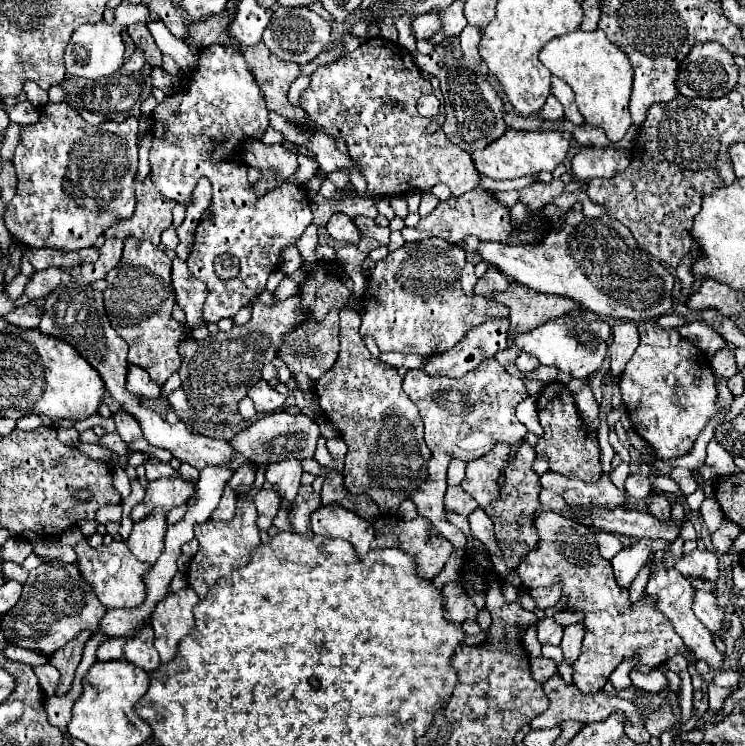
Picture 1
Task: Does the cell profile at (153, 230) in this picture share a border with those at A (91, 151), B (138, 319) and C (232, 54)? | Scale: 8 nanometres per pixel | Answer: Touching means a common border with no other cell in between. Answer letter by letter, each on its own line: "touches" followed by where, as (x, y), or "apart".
A: touches (133, 210)
B: touches (141, 240)
C: touches (158, 191)

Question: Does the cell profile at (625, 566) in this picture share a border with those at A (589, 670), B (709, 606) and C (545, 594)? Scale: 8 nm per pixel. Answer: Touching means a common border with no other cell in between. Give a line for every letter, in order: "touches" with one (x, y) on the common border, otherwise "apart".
A: touches (615, 578)
B: apart
C: apart

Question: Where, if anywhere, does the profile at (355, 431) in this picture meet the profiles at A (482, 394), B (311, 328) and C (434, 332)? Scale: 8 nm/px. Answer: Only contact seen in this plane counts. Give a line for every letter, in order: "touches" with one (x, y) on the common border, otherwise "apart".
A: touches (422, 434)
B: touches (338, 347)
C: touches (359, 326)

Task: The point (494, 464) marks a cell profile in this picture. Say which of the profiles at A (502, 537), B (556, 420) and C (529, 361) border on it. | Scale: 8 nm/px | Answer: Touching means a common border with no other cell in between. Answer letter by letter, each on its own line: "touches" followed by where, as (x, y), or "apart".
A: touches (494, 499)
B: apart
C: apart

